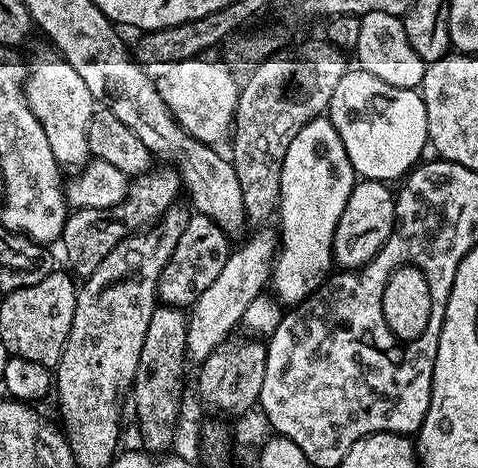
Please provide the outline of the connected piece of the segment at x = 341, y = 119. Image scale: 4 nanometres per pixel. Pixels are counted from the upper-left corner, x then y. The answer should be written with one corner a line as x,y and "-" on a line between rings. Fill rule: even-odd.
360,67
348,68
341,83
337,83
337,91
333,91
329,116
337,135
341,135
341,143
345,143
349,163
353,163
360,178
368,181
392,183
391,181
398,182
406,178
407,174
420,164
424,156
423,148
426,150
429,145
422,92
390,86
389,83
382,82
377,76

